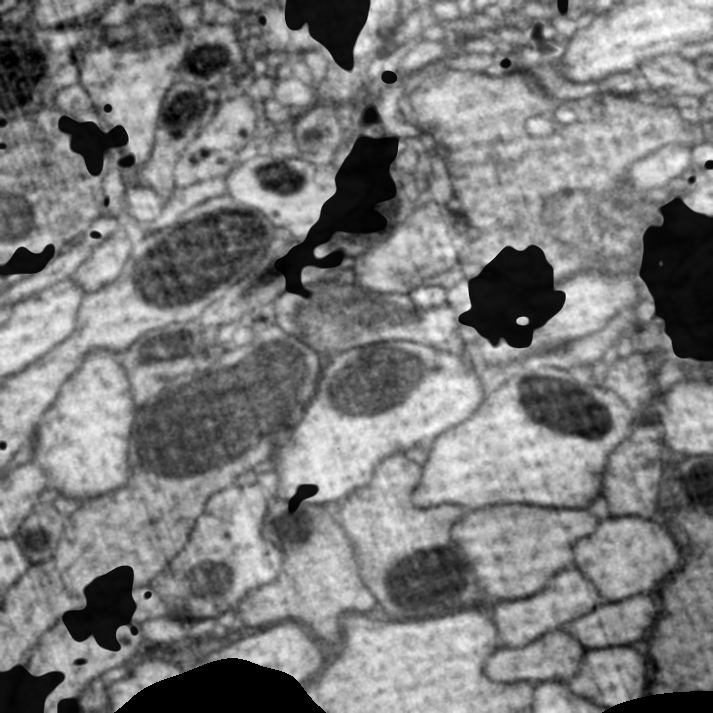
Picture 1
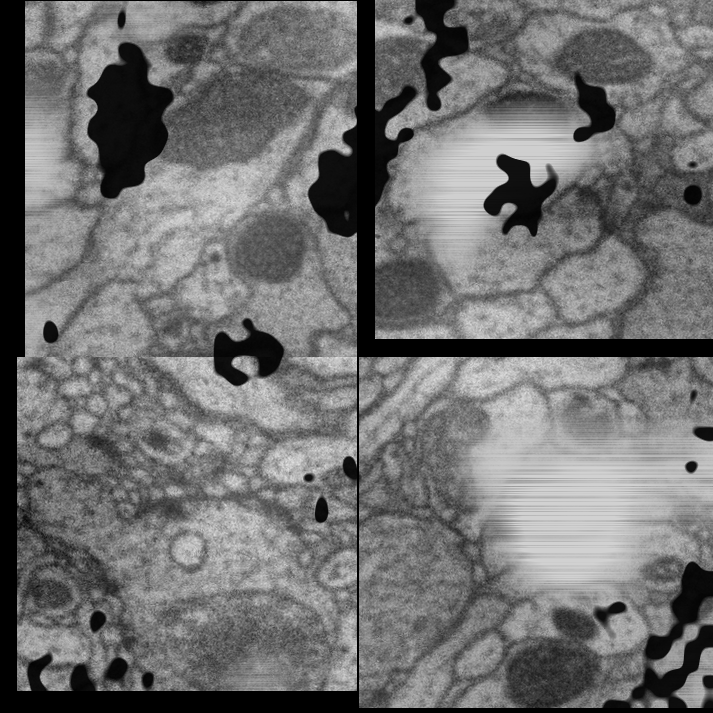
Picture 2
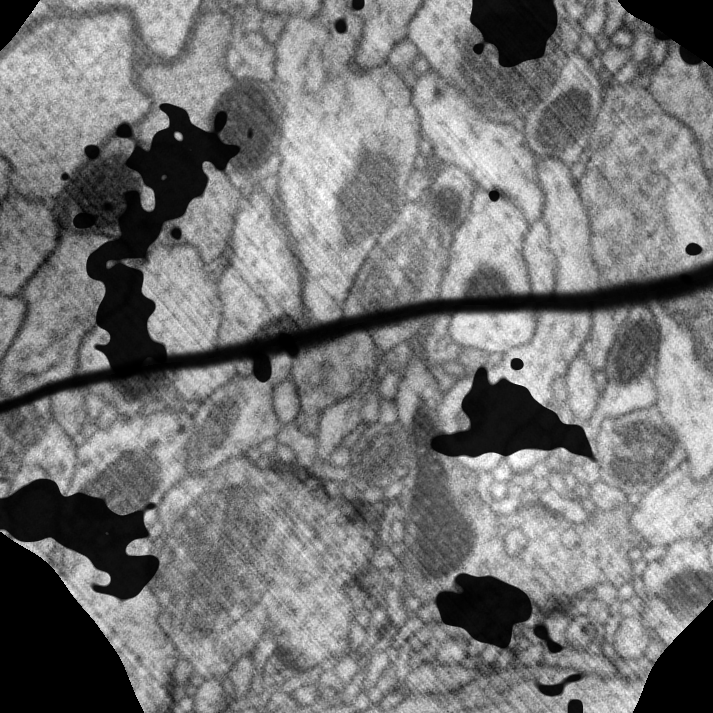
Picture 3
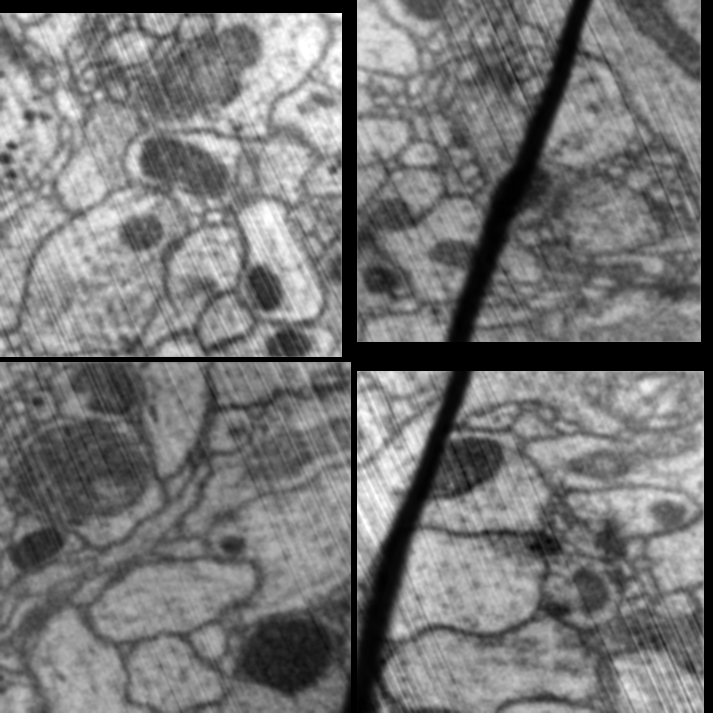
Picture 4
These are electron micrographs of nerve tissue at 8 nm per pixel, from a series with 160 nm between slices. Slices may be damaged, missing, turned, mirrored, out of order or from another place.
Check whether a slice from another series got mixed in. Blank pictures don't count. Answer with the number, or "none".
none

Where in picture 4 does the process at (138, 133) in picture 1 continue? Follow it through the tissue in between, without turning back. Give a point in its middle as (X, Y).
(226, 84)

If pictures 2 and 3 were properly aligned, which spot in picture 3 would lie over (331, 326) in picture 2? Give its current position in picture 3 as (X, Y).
(144, 123)

